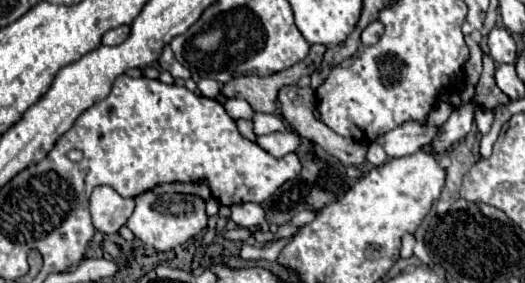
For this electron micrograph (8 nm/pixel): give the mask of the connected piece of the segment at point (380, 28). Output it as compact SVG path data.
M376 19L362 31L362 43L364 45L374 45L382 33L384 33L384 25L382 25L380 19Z

